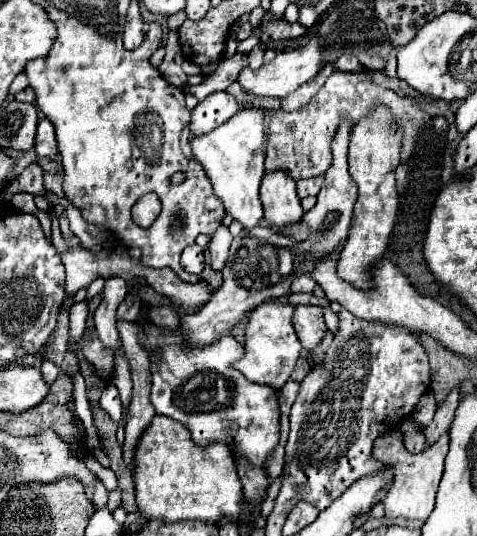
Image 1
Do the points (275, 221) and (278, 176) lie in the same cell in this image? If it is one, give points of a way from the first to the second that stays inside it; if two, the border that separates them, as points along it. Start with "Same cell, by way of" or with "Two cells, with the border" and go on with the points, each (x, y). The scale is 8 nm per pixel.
Same cell, by way of (280, 199)

